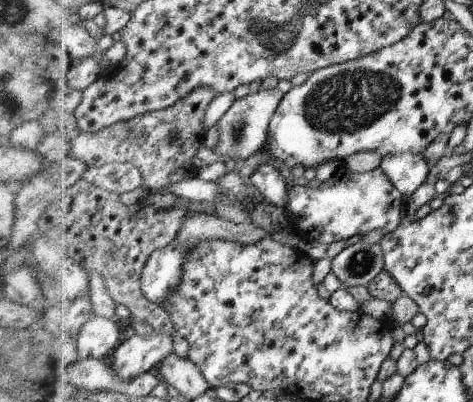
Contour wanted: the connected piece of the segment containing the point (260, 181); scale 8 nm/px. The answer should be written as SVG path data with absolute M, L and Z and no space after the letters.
M261 164L251 180L269 202L288 209L290 202L289 182L283 172L273 164Z

